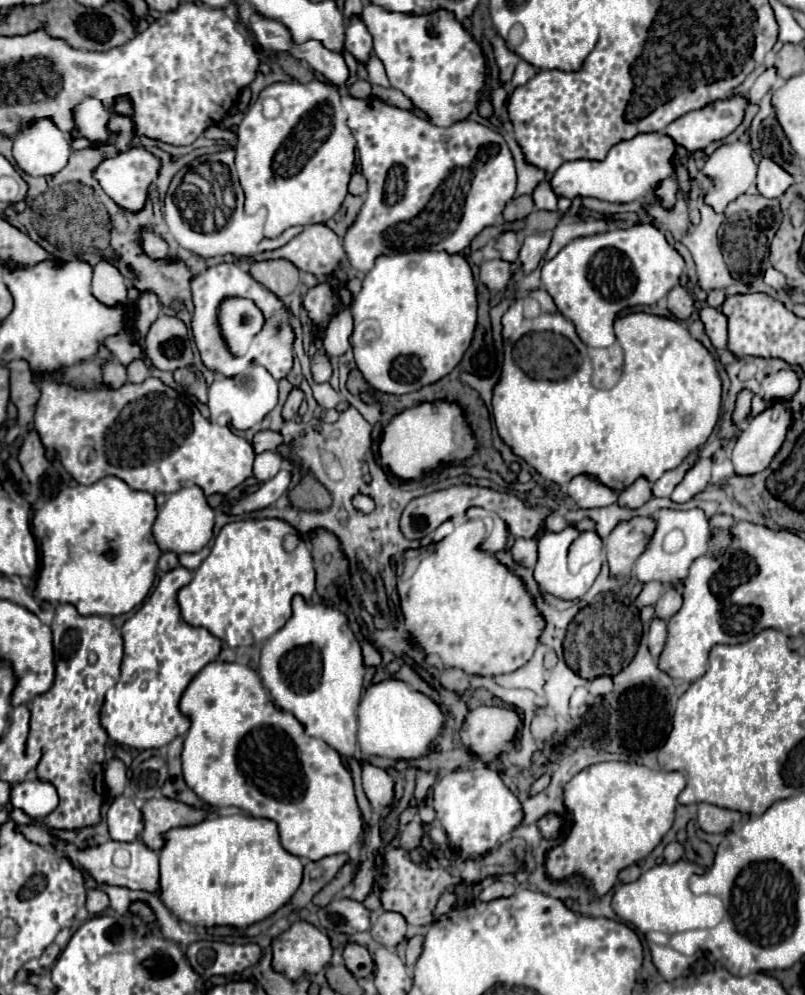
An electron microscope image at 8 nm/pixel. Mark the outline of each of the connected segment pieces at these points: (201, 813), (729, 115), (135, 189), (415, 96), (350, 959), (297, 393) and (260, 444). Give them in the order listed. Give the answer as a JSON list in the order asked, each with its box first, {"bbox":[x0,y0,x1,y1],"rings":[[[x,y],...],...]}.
[{"bbox":[141,798,209,852],"rings":[[[153,798],[145,802],[141,810],[145,816],[145,832],[141,834],[141,838],[155,852],[165,846],[165,832],[169,832],[171,828],[193,826],[197,822],[203,822],[209,814],[203,808],[195,808],[169,798]]]},{"bbox":[665,100,745,152],"rings":[[[717,100],[701,110],[693,110],[665,128],[665,134],[687,152],[705,150],[711,142],[729,136],[743,120],[745,100]]]},{"bbox":[93,146,161,212],"rings":[[[131,146],[127,150],[121,150],[117,156],[105,158],[95,170],[93,170],[93,178],[101,184],[101,188],[105,190],[105,194],[123,210],[129,212],[139,212],[145,208],[147,196],[149,196],[149,188],[155,182],[157,174],[161,168],[161,160],[151,154],[147,148],[143,146]]]},{"bbox":[361,4,485,126],"rings":[[[365,4],[361,20],[373,36],[373,48],[385,64],[391,86],[411,98],[429,120],[437,126],[449,126],[477,108],[485,84],[485,58],[471,34],[453,20],[453,14],[439,10],[425,16],[405,16]]]},{"bbox":[343,944,375,978],"rings":[[[347,944],[345,952],[343,952],[343,958],[345,958],[347,970],[355,978],[367,978],[375,970],[375,964],[371,962],[369,950],[363,948],[363,946],[359,946],[359,944]]]},{"bbox":[281,388,303,422],"rings":[[[293,388],[293,392],[289,394],[289,398],[287,398],[285,406],[283,406],[283,412],[281,412],[285,422],[289,422],[289,420],[293,420],[297,416],[297,410],[299,410],[301,402],[303,402],[303,392],[299,388]]]},{"bbox":[253,430,283,454],"rings":[[[263,430],[263,432],[257,432],[255,438],[253,438],[253,448],[255,448],[255,454],[261,454],[265,450],[275,450],[279,444],[283,442],[283,436],[279,432],[271,432],[271,430]]]}]

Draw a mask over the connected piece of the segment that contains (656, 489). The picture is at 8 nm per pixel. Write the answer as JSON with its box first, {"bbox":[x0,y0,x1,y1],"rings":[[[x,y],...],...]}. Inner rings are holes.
{"bbox":[653,458,693,496],"rings":[[[693,458],[683,460],[675,470],[665,472],[657,482],[653,482],[653,496],[671,496],[673,488],[681,482],[681,478],[685,476],[685,472],[689,470],[689,462],[693,462]]]}

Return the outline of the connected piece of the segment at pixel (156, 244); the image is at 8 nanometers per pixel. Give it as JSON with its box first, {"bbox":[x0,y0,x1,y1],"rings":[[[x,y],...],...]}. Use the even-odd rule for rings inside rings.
{"bbox":[141,230,171,258],"rings":[[[141,230],[141,244],[143,244],[145,252],[149,252],[149,256],[153,256],[153,258],[171,256],[167,242],[161,236],[157,236],[153,230]]]}

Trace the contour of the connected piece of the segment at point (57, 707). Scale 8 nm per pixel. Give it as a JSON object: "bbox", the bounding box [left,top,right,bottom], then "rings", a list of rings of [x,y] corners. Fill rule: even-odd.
{"bbox":[31,604,123,828],"rings":[[[61,604],[55,610],[55,618],[51,622],[53,630],[53,648],[55,648],[55,664],[57,664],[57,680],[53,688],[45,694],[37,696],[31,702],[31,740],[43,748],[43,758],[37,766],[37,778],[51,782],[59,792],[59,806],[51,812],[43,822],[51,828],[85,828],[97,824],[101,820],[101,804],[105,800],[105,744],[107,732],[99,722],[101,704],[105,700],[107,688],[113,688],[119,682],[121,674],[121,658],[123,658],[123,640],[119,630],[105,616],[81,616],[71,604]],[[89,654],[97,656],[95,664],[89,664]]]}

